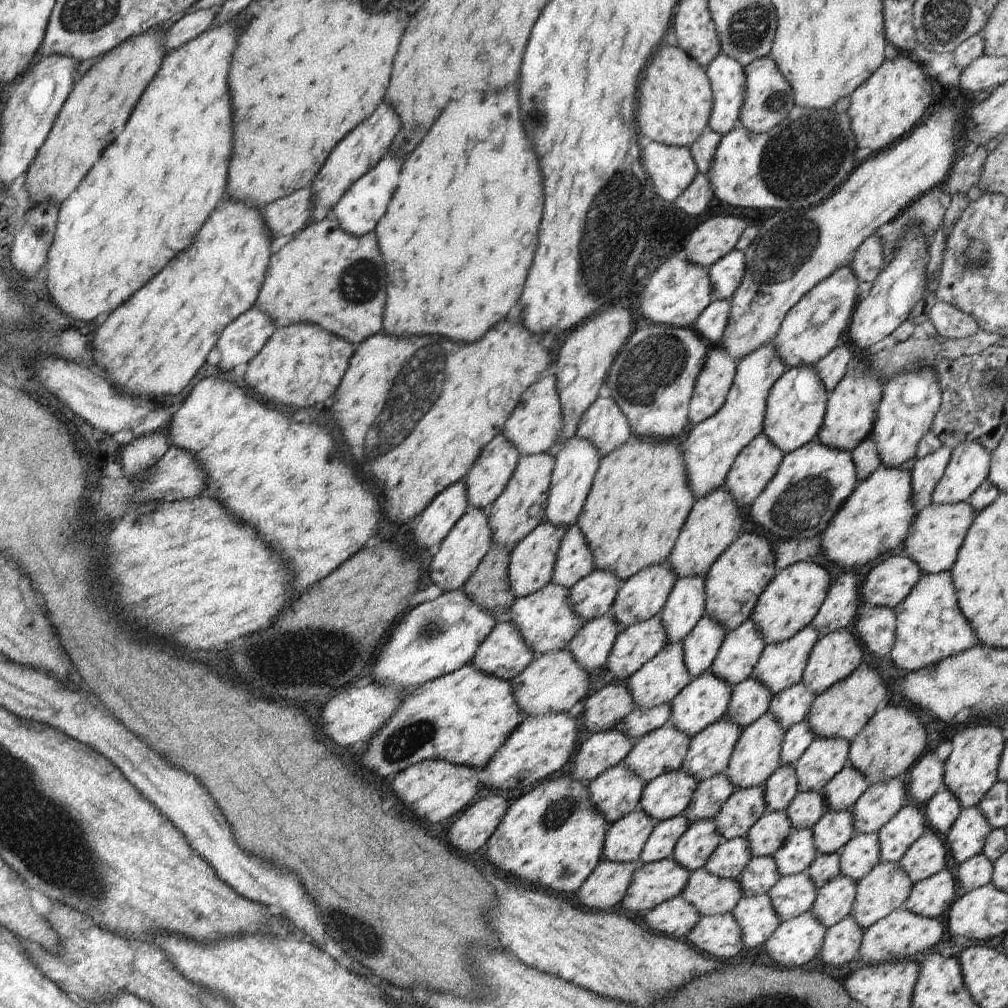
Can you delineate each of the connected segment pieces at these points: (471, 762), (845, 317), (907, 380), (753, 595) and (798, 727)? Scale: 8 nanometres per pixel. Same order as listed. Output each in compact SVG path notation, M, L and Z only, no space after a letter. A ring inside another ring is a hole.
M471 664L408 690L397 710L366 742L360 762L380 778L432 759L482 768L526 718L516 704L511 682L480 672Z
M848 265L840 267L809 290L789 310L773 340L776 354L785 364L785 368L800 364L815 365L839 345L857 305L858 283L855 272Z
M923 367L922 369L909 369L898 373L882 384L883 395L880 399L877 417L870 434L874 441L877 453L886 467L907 466L910 460L916 459L917 446L922 437L931 430L934 417L941 408L941 390L938 384L934 368Z
M741 532L739 537L710 565L705 574L706 617L721 625L726 632L738 628L749 619L758 597L774 578L775 550L762 534Z
M807 720L799 722L798 724L791 725L785 732L780 751L779 763L784 765L794 766L802 758L805 750L814 739L815 734L811 731Z

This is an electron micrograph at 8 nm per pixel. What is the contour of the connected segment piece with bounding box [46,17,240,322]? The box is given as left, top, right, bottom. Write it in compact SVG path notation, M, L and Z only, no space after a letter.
M234 17L221 26L204 31L184 46L166 54L156 76L144 89L138 104L133 108L130 120L122 134L106 147L99 162L92 166L78 188L61 204L57 214L54 240L47 254L46 276L48 276L48 280L46 280L46 288L48 288L52 302L66 316L70 316L74 320L92 322L100 314L108 314L123 305L134 292L140 290L150 278L154 278L172 258L192 242L193 236L196 236L198 230L204 226L208 215L223 201L222 196L227 196L224 192L226 192L226 178L228 178L228 162L230 162L230 154L232 154L232 112L230 112L230 94L228 94L226 76L228 76L232 50L236 48L236 36L238 36L236 26L240 26L240 24Z

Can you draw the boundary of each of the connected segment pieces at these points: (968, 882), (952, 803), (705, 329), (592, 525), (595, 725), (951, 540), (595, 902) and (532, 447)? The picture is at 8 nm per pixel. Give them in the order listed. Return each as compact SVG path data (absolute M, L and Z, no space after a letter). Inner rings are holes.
M980 853L959 864L956 880L959 886L963 886L967 892L970 892L990 884L993 872L994 863Z
M944 788L926 803L928 824L945 837L961 811L961 804L955 794Z
M713 300L700 313L692 328L708 343L717 343L722 338L730 307L729 301Z
M636 437L633 444L615 448L600 459L590 492L577 518L577 525L591 550L595 569L610 571L624 582L642 569L666 564L695 501L682 453L670 440Z
M607 684L584 702L584 711L579 716L580 728L592 734L612 730L635 707L626 685Z
M967 501L953 505L939 505L931 502L913 518L909 533L903 542L906 556L913 560L924 573L950 571L977 514Z
M602 859L577 890L577 903L594 910L616 906L626 894L638 863L617 863Z
M555 375L537 380L521 394L516 408L506 419L502 434L518 449L521 456L546 453L561 437L563 427L561 406Z

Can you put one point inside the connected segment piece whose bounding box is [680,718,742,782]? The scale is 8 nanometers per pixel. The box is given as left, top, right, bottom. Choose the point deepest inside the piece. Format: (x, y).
(710, 750)

